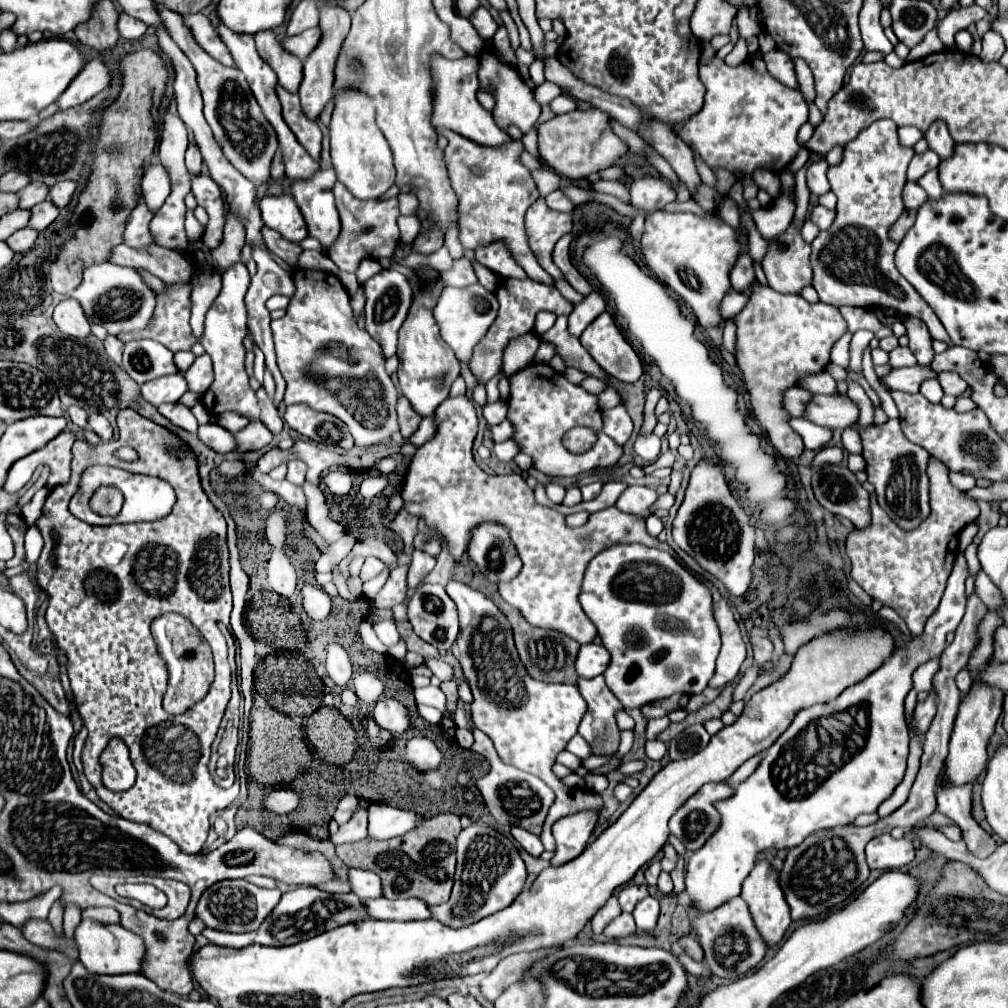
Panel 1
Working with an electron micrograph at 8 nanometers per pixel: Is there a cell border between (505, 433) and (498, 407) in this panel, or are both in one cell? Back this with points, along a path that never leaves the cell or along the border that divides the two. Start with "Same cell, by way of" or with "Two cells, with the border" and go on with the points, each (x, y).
Two cells, with the border (491, 429), (493, 428), (493, 426), (496, 426), (498, 423), (501, 423), (503, 422), (503, 420), (506, 419)

